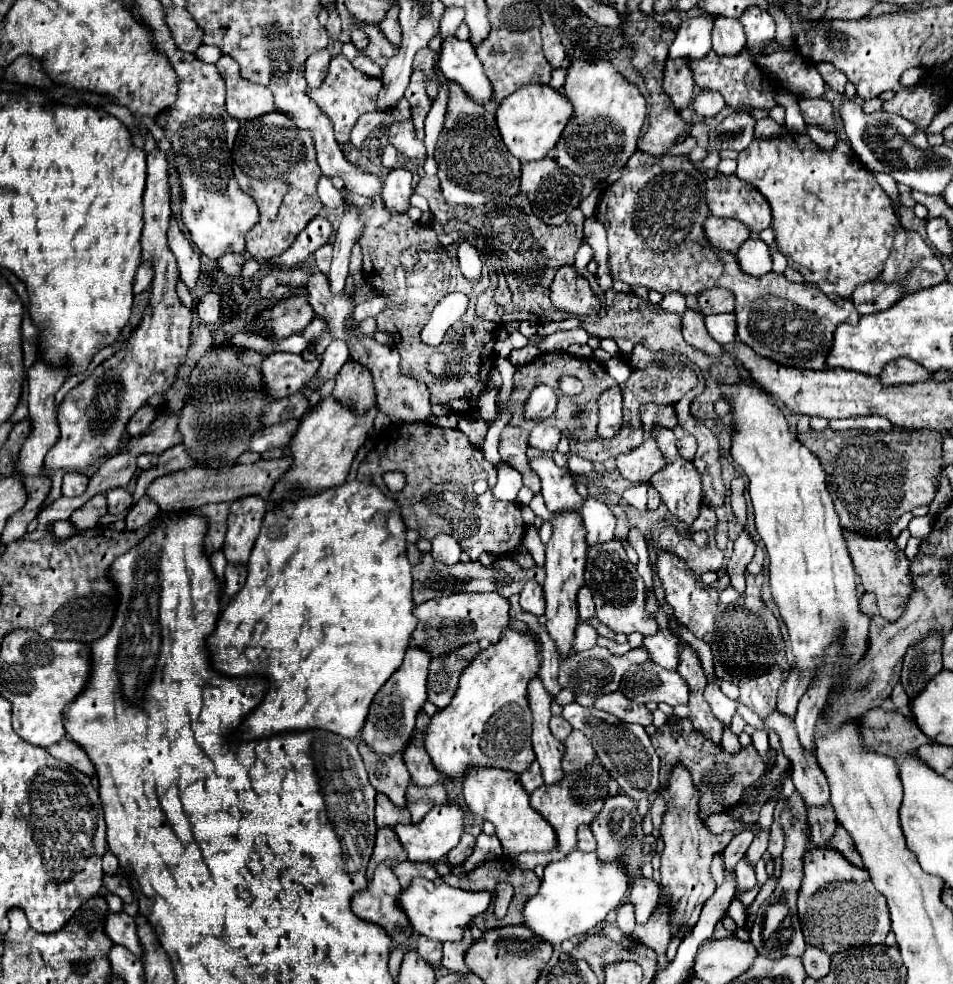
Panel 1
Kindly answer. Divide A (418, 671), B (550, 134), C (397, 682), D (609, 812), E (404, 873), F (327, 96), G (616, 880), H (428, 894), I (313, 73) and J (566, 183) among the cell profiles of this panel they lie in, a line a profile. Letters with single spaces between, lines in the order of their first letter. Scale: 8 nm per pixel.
A C
B
D
E
F
G
H
I
J

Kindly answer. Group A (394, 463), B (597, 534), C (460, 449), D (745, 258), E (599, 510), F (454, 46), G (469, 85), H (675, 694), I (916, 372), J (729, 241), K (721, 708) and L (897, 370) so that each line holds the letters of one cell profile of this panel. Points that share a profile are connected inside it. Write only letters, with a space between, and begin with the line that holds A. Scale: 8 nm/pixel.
A C
B E
D
F G
H
I L
J
K

